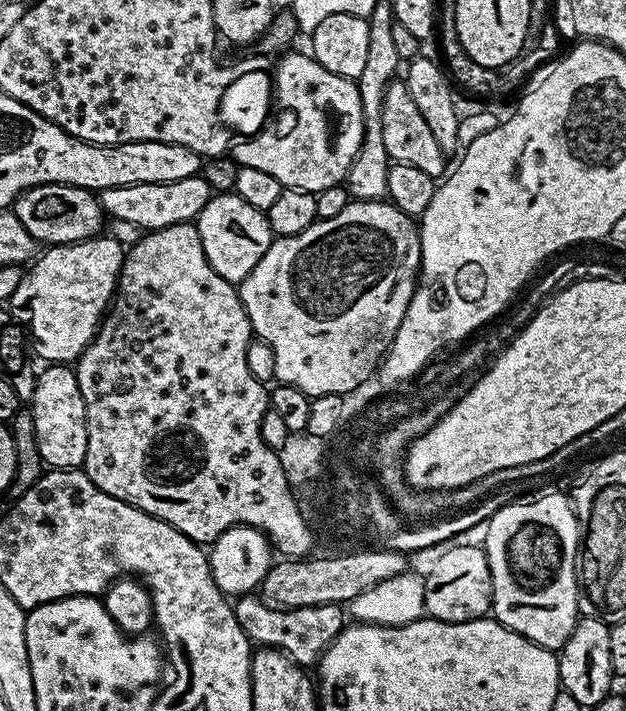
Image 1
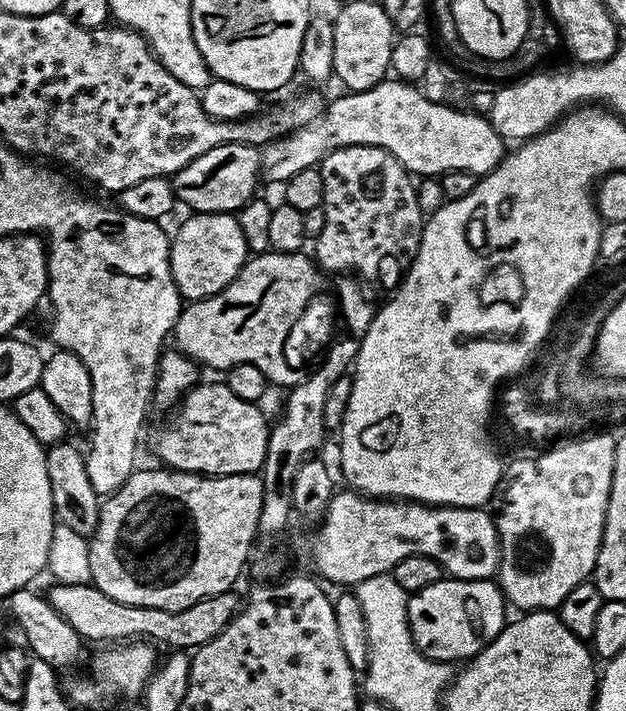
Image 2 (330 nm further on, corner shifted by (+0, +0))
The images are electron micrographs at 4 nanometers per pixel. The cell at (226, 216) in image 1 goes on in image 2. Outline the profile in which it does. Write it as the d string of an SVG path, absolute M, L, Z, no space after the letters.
M198 212L171 237L172 277L185 301L201 300L218 294L244 267L250 253L242 238L239 219L227 212Z

